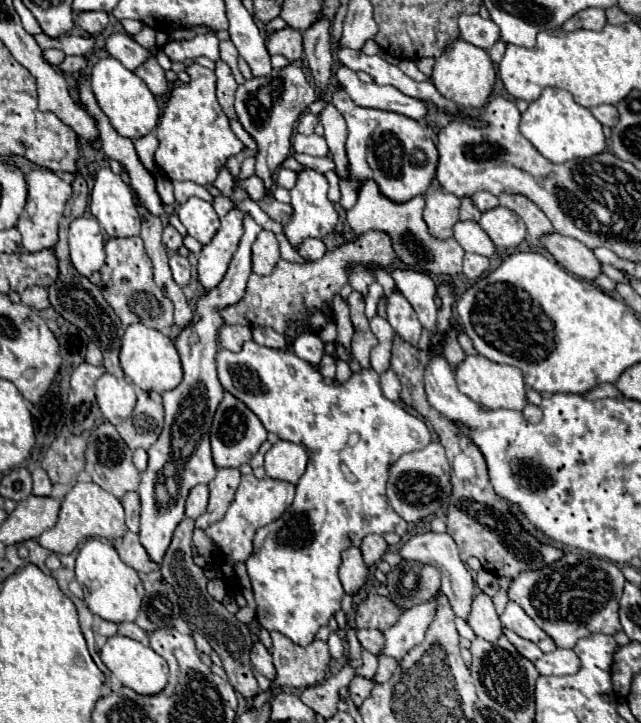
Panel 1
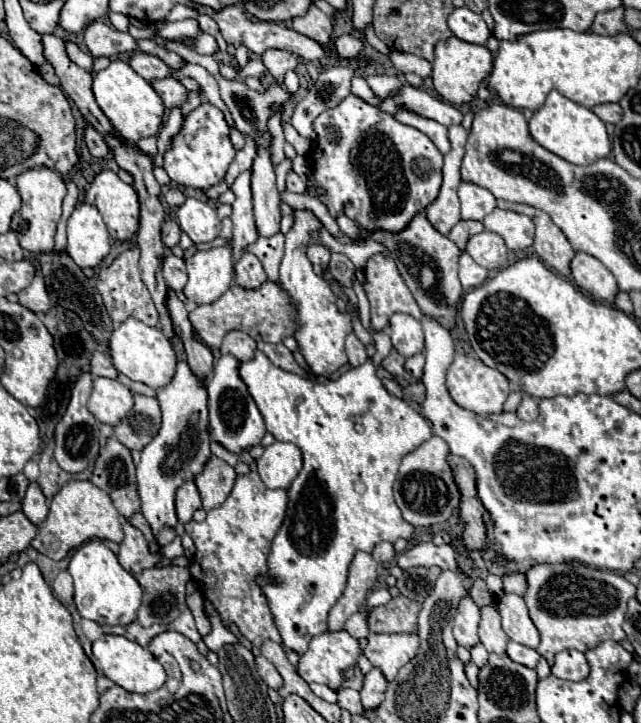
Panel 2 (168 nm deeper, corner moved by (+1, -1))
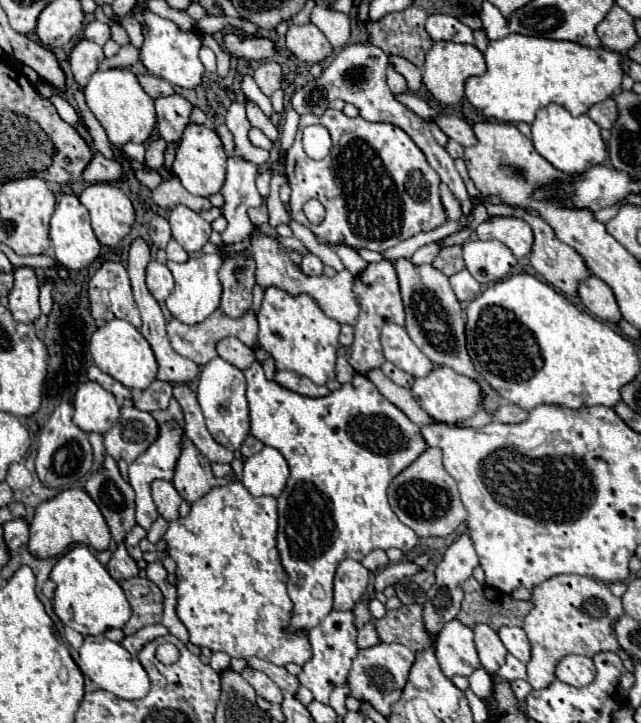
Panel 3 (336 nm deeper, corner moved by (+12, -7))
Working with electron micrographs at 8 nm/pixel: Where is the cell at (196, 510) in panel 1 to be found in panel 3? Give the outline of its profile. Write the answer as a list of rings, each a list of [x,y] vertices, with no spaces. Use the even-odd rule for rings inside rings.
[[[154,481],[152,483],[152,497],[158,509],[158,515],[164,517],[168,523],[178,519],[178,507],[182,503],[178,491],[168,481]]]

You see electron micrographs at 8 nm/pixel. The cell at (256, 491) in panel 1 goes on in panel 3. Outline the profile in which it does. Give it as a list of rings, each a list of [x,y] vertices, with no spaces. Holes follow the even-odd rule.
[[[234,479],[222,487],[212,489],[206,497],[192,503],[190,515],[170,523],[164,539],[170,557],[176,561],[176,589],[178,589],[178,617],[190,633],[190,643],[208,647],[210,651],[224,651],[230,657],[260,657],[274,665],[306,663],[310,659],[310,643],[306,635],[286,635],[282,627],[290,619],[292,601],[286,593],[286,573],[276,551],[276,499],[254,497],[244,485]]]

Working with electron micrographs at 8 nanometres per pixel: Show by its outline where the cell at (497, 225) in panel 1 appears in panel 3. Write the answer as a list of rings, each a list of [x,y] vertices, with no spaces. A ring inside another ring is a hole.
[[[494,217],[492,221],[484,221],[476,227],[478,239],[498,239],[502,241],[516,257],[524,257],[530,253],[534,237],[528,223],[514,217]]]

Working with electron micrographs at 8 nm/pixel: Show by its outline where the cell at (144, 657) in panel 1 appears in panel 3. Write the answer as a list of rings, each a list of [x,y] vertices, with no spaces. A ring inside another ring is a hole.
[[[104,635],[86,637],[80,647],[80,669],[86,677],[90,677],[100,689],[114,693],[120,699],[142,699],[150,691],[150,679],[136,657],[132,657],[120,643],[106,639]]]

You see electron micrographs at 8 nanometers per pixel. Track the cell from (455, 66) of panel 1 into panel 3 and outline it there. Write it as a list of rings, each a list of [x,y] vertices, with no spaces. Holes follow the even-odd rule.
[[[438,41],[432,45],[432,49],[426,55],[424,75],[422,81],[426,89],[444,105],[456,105],[464,97],[464,83],[472,75],[482,75],[486,71],[484,55],[474,45],[458,45],[452,41]]]

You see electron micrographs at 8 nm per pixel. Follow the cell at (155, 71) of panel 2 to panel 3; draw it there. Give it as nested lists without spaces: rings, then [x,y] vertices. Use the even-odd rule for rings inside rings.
[[[142,73],[142,75],[136,75],[136,79],[138,79],[138,83],[144,87],[144,91],[146,91],[152,99],[174,93],[172,83],[160,79],[160,77],[154,77],[154,75],[148,75],[148,73]]]

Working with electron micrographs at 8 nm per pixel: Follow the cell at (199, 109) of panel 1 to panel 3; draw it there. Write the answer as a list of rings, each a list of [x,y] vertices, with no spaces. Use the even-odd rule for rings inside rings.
[[[190,123],[184,129],[184,135],[178,143],[176,159],[170,167],[170,173],[176,175],[180,179],[180,183],[186,187],[186,191],[190,191],[192,195],[210,197],[210,195],[218,193],[224,183],[224,175],[226,175],[226,153],[222,149],[218,133],[206,125]]]

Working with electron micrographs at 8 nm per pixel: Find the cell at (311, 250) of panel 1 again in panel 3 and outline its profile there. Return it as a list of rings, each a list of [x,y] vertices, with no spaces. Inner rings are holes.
[[[308,253],[308,255],[302,257],[302,271],[304,271],[306,275],[320,275],[322,269],[324,269],[324,263],[322,263],[316,255]]]

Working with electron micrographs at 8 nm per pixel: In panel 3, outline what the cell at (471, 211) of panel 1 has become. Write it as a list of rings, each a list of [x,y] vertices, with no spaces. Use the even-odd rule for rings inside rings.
[[[450,245],[450,247],[444,247],[438,257],[434,259],[432,263],[434,267],[438,267],[444,275],[454,275],[458,273],[460,269],[464,269],[464,261],[462,261],[462,245]]]

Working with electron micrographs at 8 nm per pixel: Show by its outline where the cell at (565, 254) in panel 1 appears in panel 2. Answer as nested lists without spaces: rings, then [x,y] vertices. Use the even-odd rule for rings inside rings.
[[[577,253],[571,261],[571,277],[573,281],[591,293],[595,299],[603,299],[613,303],[619,287],[613,273],[595,257],[587,253]]]

